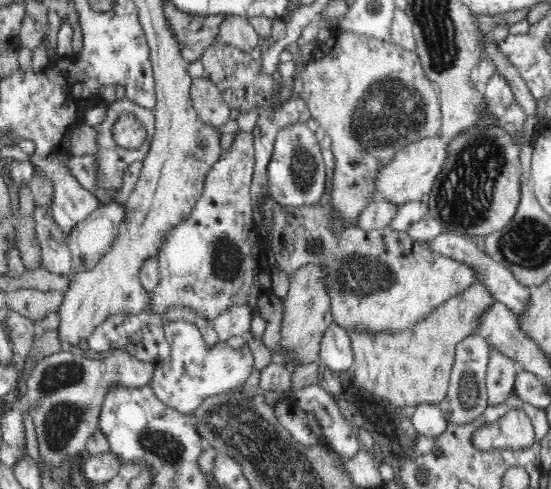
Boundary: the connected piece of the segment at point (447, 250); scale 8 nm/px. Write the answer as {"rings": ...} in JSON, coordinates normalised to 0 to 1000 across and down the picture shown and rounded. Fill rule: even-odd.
{"rings":[[[802,474],[797,483],[775,493],[775,501],[779,501],[786,513],[797,515],[811,528],[820,528],[829,536],[838,536],[853,544],[860,556],[860,573],[866,573],[866,579],[873,583],[886,585],[886,593],[900,605],[902,618],[920,624],[940,648],[951,640],[955,626],[960,624],[960,613],[964,613],[966,591],[944,581],[922,548],[897,534],[875,509],[869,491],[851,481],[833,481],[826,474]]]}

